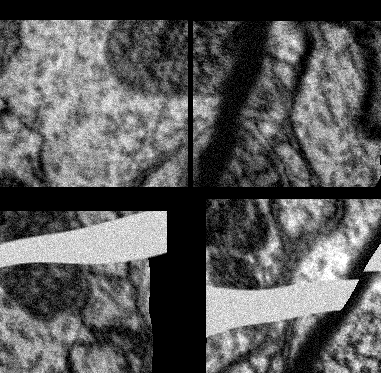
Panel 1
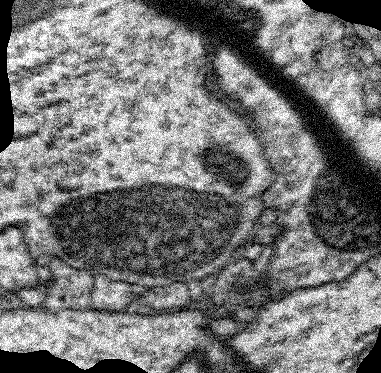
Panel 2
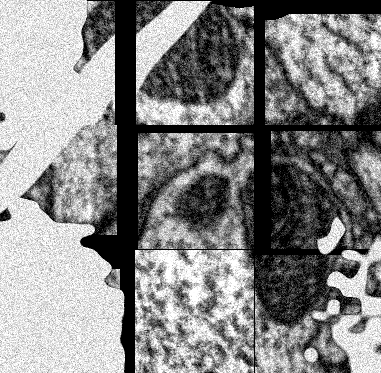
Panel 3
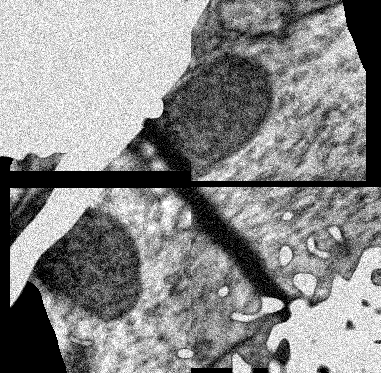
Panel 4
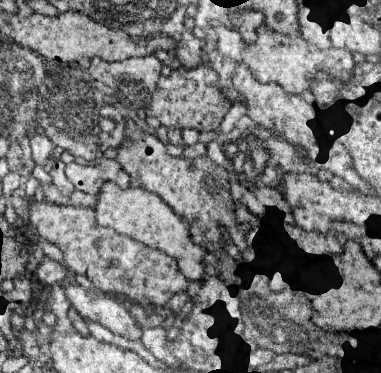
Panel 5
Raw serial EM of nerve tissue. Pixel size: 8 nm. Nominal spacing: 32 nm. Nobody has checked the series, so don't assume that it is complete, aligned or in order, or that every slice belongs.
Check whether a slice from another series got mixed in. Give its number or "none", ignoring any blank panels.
5

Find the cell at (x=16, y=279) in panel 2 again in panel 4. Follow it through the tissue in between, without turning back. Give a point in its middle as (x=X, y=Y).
(x=244, y=7)

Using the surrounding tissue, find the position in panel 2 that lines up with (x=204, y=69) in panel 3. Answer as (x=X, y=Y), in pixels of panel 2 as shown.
(x=339, y=202)

